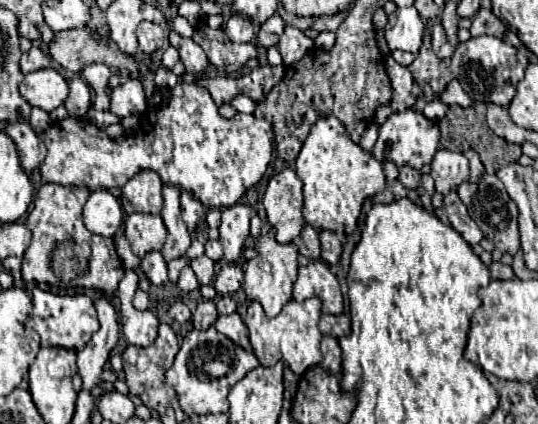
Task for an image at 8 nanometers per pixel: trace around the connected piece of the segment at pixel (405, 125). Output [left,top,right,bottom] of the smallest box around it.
[372,109,440,169]

